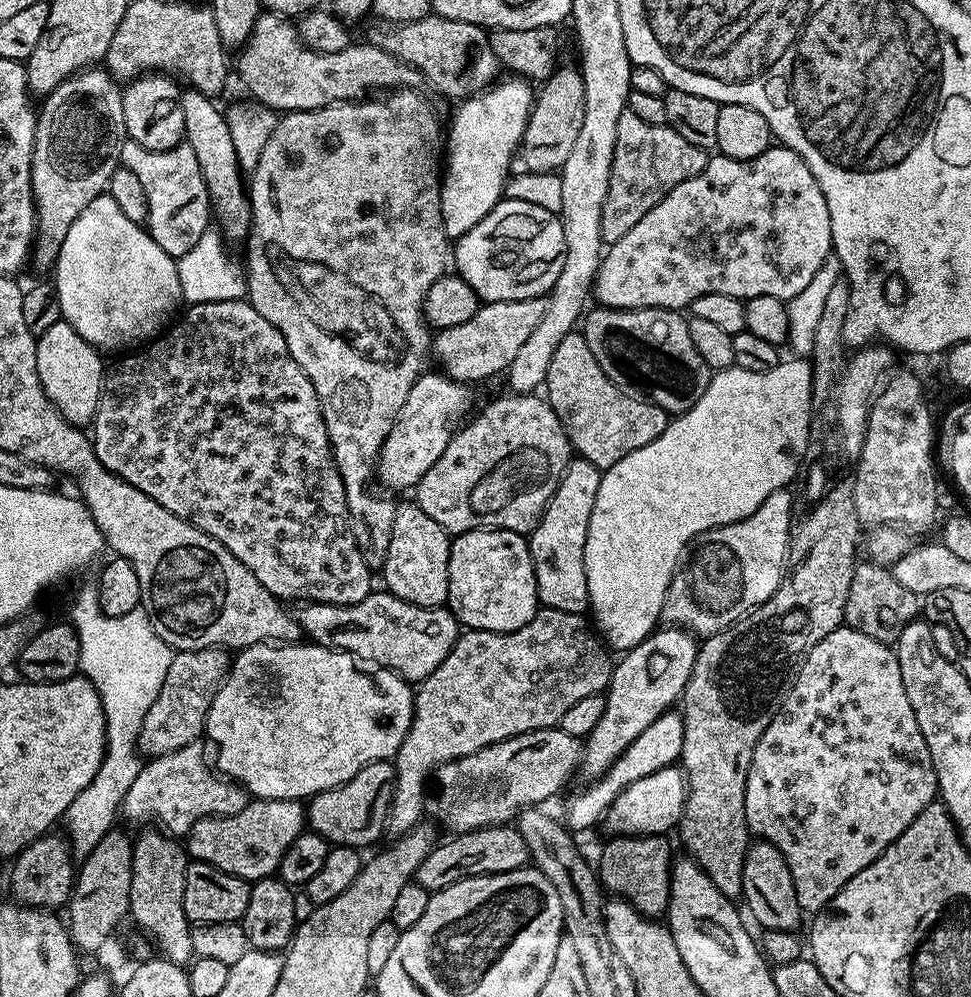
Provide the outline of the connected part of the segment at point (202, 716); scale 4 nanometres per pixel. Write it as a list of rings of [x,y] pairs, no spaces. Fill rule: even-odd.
[[[221,647],[177,651],[168,661],[166,682],[162,682],[162,690],[158,690],[158,698],[154,698],[154,706],[150,706],[142,722],[139,751],[151,758],[174,754],[174,750],[180,750],[182,746],[197,743],[205,735],[204,723],[214,694],[218,694],[224,684],[229,667],[229,653]]]

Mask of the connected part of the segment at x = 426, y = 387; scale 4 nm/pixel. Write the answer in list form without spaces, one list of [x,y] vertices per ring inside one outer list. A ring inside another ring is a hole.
[[[425,371],[414,382],[410,394],[406,394],[406,403],[398,410],[398,418],[386,434],[386,442],[380,447],[380,457],[376,460],[374,473],[377,481],[381,480],[388,488],[396,492],[415,489],[420,479],[442,458],[448,443],[457,431],[456,422],[472,404],[472,392],[467,383],[452,379],[439,371]]]

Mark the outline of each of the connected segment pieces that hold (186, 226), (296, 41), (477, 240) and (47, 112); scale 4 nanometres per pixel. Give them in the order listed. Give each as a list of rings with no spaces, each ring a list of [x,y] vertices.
[[[181,142],[165,152],[144,152],[142,158],[144,158],[142,175],[148,199],[148,224],[151,234],[158,242],[158,246],[166,250],[166,254],[179,258],[182,254],[186,254],[186,250],[192,249],[198,243],[198,238],[202,238],[202,234],[210,228],[208,224],[210,201],[206,182],[202,178],[202,166],[198,166],[198,158],[195,157],[194,150],[187,142]]]
[[[267,10],[261,11],[250,38],[244,43],[243,48],[239,49],[237,56],[240,57],[237,58],[236,64],[234,60],[234,72],[235,75],[236,72],[240,75],[241,82],[248,87],[248,92],[252,95],[249,97],[257,104],[273,108],[278,114],[325,108],[331,104],[342,104],[346,100],[359,100],[381,90],[419,89],[422,84],[419,70],[394,58],[394,54],[382,50],[377,44],[352,42],[348,48],[337,53],[319,53],[318,50],[310,49],[304,44],[297,25],[289,17]]]
[[[502,198],[490,214],[454,244],[454,268],[468,282],[481,301],[525,300],[552,291],[566,250],[566,234],[557,213],[542,210],[534,202]]]
[[[89,66],[83,72],[78,72],[76,75],[71,76],[69,80],[63,80],[53,92],[49,92],[47,96],[43,97],[41,104],[44,105],[39,105],[34,146],[32,147],[32,196],[36,199],[36,239],[30,253],[30,264],[31,267],[36,267],[40,272],[46,271],[47,268],[49,271],[55,265],[58,254],[62,250],[62,242],[66,242],[66,230],[70,230],[74,218],[78,218],[78,214],[82,214],[82,210],[86,210],[86,206],[90,206],[90,202],[94,202],[94,198],[107,193],[110,174],[114,174],[114,170],[121,167],[120,151],[123,150],[124,144],[126,145],[124,111],[122,110],[123,97],[124,93],[121,87],[107,70],[100,66]]]

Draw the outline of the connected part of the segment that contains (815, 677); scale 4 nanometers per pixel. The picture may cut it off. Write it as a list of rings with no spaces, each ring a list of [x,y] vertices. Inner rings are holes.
[[[835,628],[826,634],[826,638],[822,638],[822,642],[818,642],[818,646],[814,646],[814,650],[810,650],[800,665],[800,671],[796,673],[788,697],[782,702],[778,714],[774,714],[770,726],[766,726],[762,738],[758,738],[758,746],[754,746],[754,758],[750,758],[750,774],[746,774],[746,822],[749,833],[763,843],[775,846],[782,858],[786,858],[786,866],[790,866],[801,909],[805,913],[819,914],[835,898],[838,890],[842,890],[842,886],[846,886],[854,874],[866,870],[866,866],[876,861],[937,796],[930,750],[926,750],[926,738],[922,738],[922,730],[918,730],[918,718],[914,718],[914,710],[910,710],[910,698],[906,698],[906,686],[902,686],[902,670],[898,670],[895,651],[880,640],[862,634],[857,628]]]

